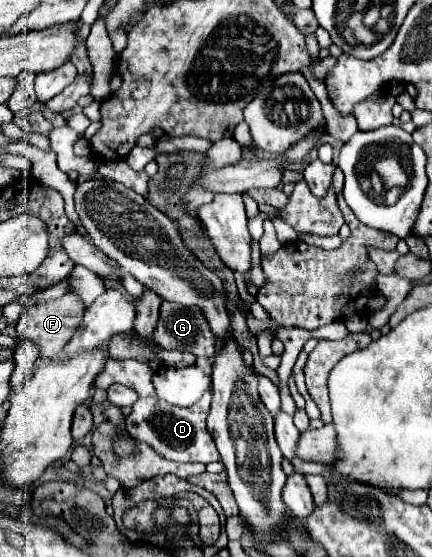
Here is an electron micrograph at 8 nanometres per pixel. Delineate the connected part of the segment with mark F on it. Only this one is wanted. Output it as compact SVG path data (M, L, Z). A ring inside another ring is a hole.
M72 291L64 293L62 297L54 299L54 301L46 301L46 303L38 303L30 309L24 309L24 313L18 319L16 325L16 333L18 333L18 341L36 341L40 345L40 357L42 359L56 359L64 345L68 345L68 341L72 339L72 335L76 333L76 325L80 325L80 319L84 317L84 303L80 303L80 299L76 299L76 295L72 295Z

